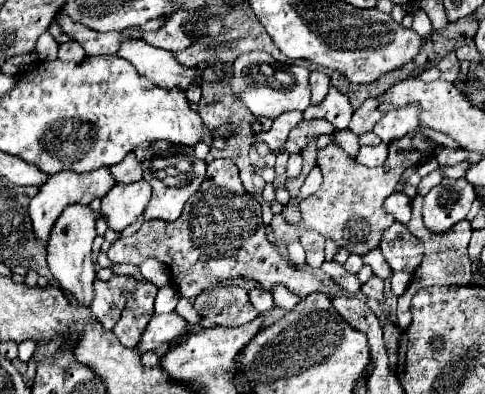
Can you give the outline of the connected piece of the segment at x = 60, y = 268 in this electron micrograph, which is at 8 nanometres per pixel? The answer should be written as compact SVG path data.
M69 204L61 216L57 218L49 242L47 242L47 264L55 280L63 290L73 294L79 302L89 306L93 298L93 280L95 280L95 270L93 270L93 260L91 260L91 244L95 240L95 224L97 220L105 216L101 212L93 212L89 206L83 204Z

